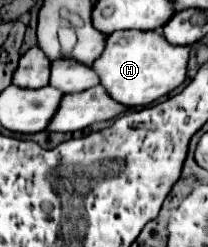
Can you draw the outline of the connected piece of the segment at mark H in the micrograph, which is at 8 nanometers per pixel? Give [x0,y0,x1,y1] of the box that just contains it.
[91,31,189,107]

